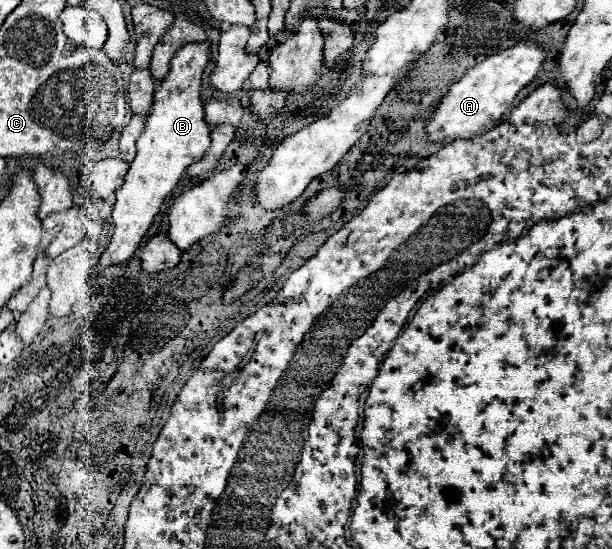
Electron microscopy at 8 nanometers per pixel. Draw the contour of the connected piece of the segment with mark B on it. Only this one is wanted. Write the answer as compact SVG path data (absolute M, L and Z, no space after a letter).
M208 41L198 45L184 45L170 61L168 75L156 87L150 117L136 143L136 157L126 173L124 185L116 191L116 203L112 211L116 229L112 243L96 265L96 275L108 267L126 263L136 253L142 237L154 223L154 217L160 213L160 205L178 185L186 167L200 161L210 147L212 129L208 129L204 123L204 107L200 101L200 81L208 63L208 45Z

